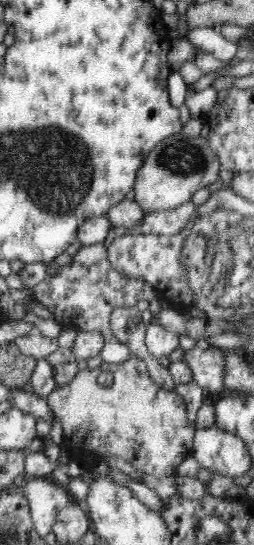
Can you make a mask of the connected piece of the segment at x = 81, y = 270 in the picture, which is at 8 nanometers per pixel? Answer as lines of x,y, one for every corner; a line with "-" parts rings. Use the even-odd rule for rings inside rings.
107,240
101,244
84,246
73,256
71,266
59,266
55,276
46,277
33,287
34,300
53,312
55,320
62,329
75,328
81,331
97,331
103,335
104,346
100,356
105,363
121,364
129,360
131,351
112,333
110,314
117,307
130,307
139,301
157,303
159,295
145,282
123,277
123,282
109,282
107,278
122,278
116,272
107,257
-
127,294
128,296
125,296

